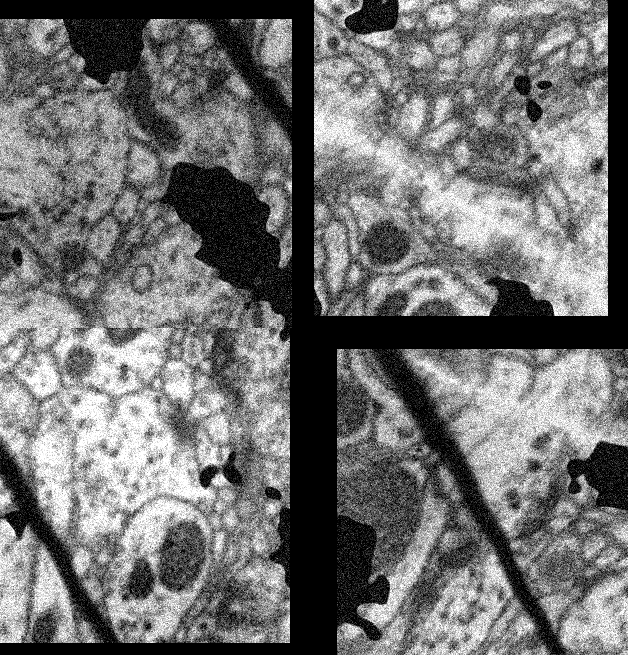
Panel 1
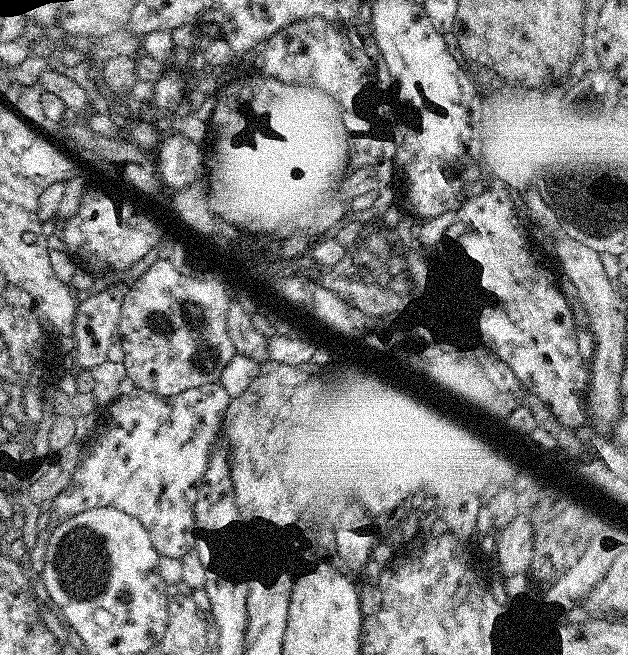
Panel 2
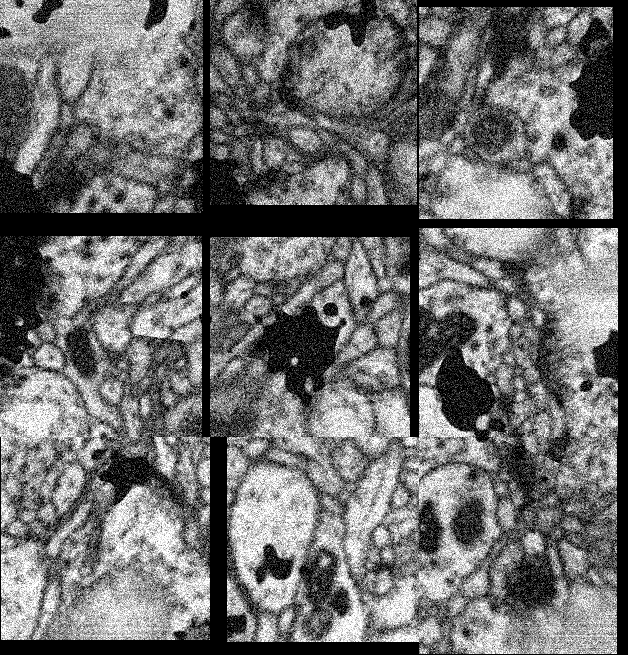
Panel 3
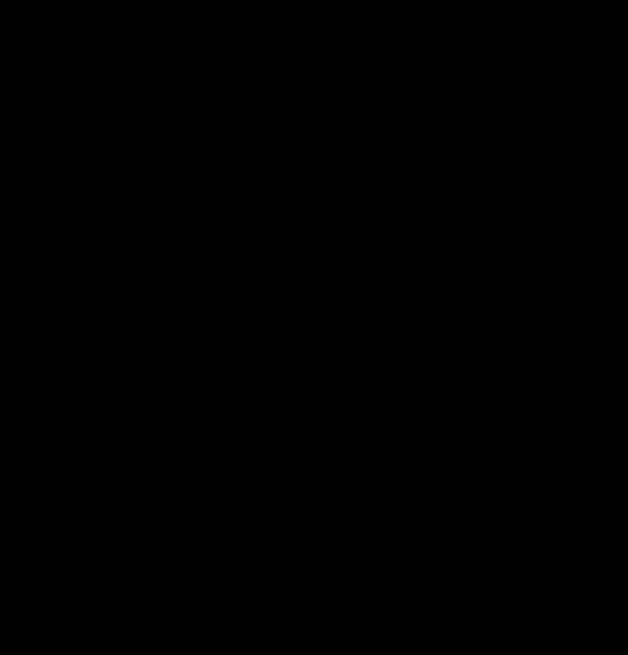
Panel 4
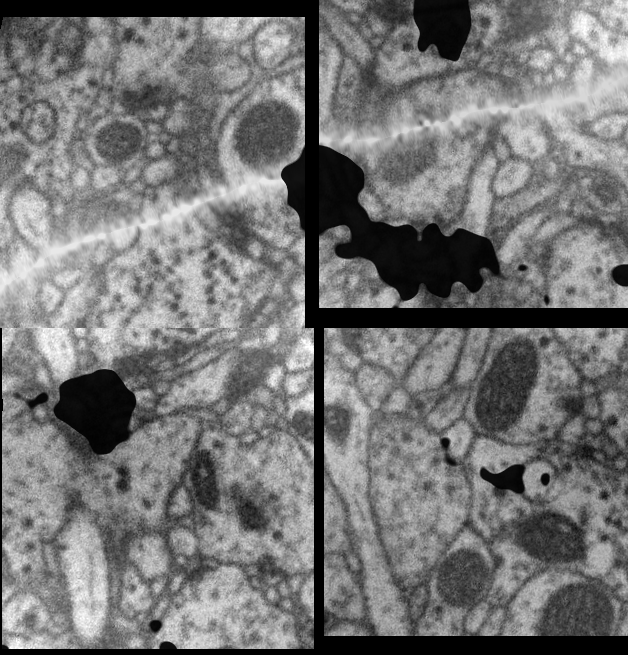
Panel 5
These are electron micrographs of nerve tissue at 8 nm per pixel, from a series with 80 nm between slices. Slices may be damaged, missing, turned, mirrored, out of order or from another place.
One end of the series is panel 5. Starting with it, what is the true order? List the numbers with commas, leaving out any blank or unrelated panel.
5, 2, 1, 3

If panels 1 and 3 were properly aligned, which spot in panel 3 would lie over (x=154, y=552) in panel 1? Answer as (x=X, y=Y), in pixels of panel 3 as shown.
(x=444, y=513)

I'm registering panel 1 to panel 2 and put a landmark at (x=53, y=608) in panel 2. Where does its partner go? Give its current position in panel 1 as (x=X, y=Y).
(x=206, y=597)

